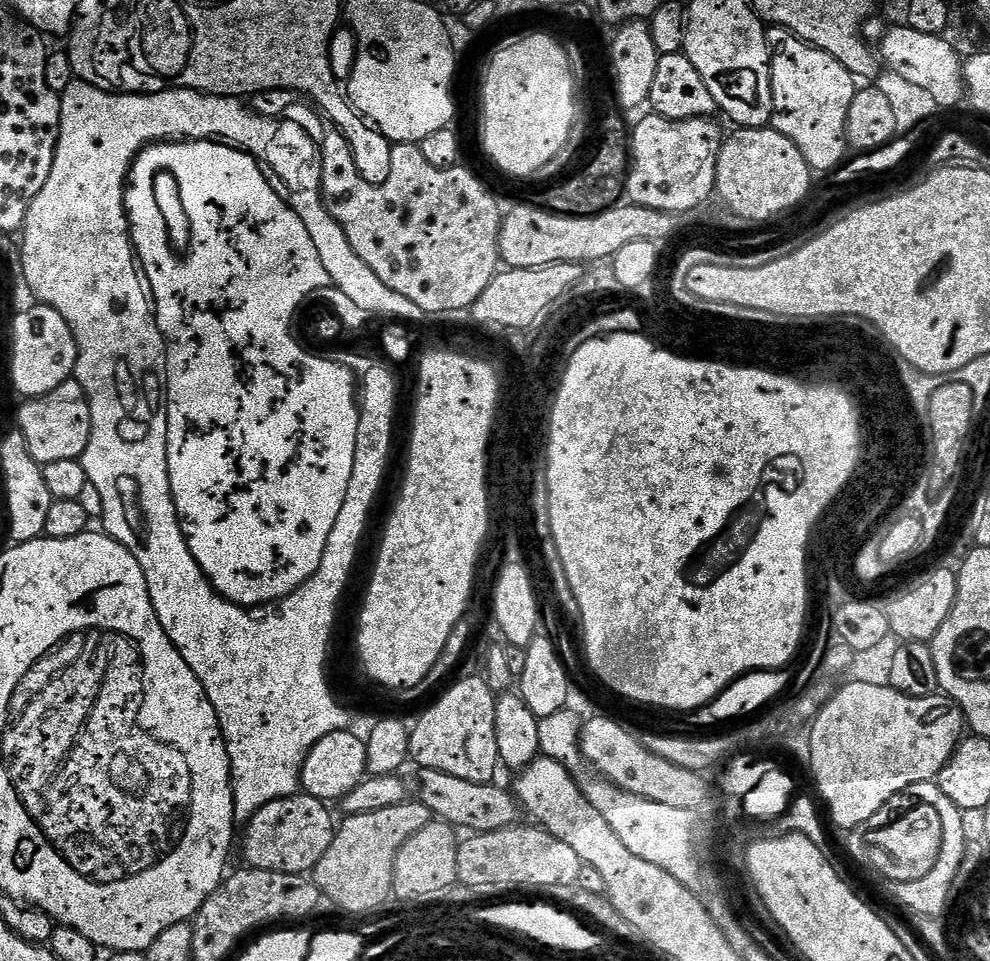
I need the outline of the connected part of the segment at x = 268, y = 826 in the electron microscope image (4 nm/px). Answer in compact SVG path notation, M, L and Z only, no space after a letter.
M297 794L294 796L287 796L286 798L278 798L274 802L270 802L266 806L262 806L262 810L258 810L250 819L246 821L242 828L242 836L244 832L244 861L243 863L250 868L257 868L258 870L266 870L267 872L281 872L282 874L294 874L295 876L303 876L311 873L318 866L318 862L322 862L322 854L326 854L326 850L330 850L330 842L334 842L336 837L336 829L338 827L337 817L332 817L332 812L327 803L313 796L307 794Z

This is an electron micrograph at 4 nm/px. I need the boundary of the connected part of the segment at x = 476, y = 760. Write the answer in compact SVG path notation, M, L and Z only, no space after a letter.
M483 675L468 676L460 680L437 704L432 704L420 716L416 728L411 729L410 750L411 763L417 769L429 768L442 770L442 774L454 774L454 778L466 778L466 782L490 784L497 779L496 768L501 767L498 754L498 734L494 730L494 714L496 713L497 693L490 690L487 679Z

